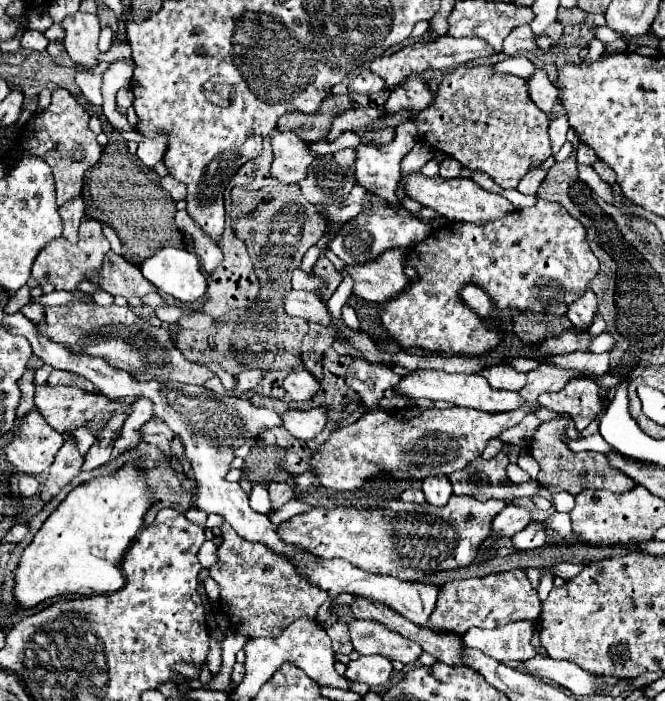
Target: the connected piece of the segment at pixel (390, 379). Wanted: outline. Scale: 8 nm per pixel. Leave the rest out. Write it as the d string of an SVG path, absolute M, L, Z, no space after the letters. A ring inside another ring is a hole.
M355 358L347 370L345 384L361 396L361 402L367 406L365 414L379 410L383 392L393 388L399 382L399 374L387 364L373 364L365 358Z

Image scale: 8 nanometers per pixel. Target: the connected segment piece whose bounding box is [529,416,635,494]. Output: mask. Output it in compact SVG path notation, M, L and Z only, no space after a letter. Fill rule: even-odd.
M557 416L549 422L541 422L539 428L535 430L533 440L529 442L529 454L539 462L539 476L537 482L547 488L551 494L555 494L555 490L567 490L571 494L579 494L585 488L605 488L611 492L625 492L631 490L635 486L635 482L623 474L621 470L617 470L615 466L609 464L609 460L605 458L605 454L577 454L573 452L563 438L567 436L567 418L565 416ZM585 456L585 458L583 458Z

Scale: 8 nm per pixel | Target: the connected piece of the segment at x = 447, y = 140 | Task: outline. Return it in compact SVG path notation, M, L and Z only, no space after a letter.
M459 66L449 70L441 84L435 90L433 106L421 110L415 116L419 138L433 146L435 150L443 150L453 156L467 168L477 168L487 172L499 186L517 188L521 178L529 172L529 162L545 162L551 156L551 140L549 140L549 116L537 108L537 104L529 98L529 84L525 78L495 72L493 66Z

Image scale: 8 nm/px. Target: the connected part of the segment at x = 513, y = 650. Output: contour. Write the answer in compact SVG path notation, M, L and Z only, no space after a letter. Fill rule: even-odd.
M509 622L507 626L497 628L469 628L463 634L467 648L477 648L485 656L491 656L503 664L523 662L537 654L531 648L531 634L535 622Z

